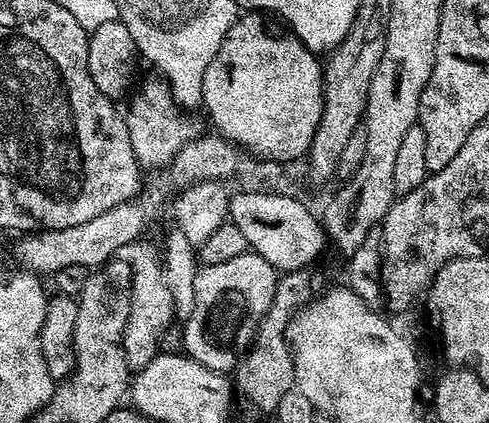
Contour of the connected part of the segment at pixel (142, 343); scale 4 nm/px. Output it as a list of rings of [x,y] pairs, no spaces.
[[[131,246],[123,248],[120,256],[129,261],[133,272],[130,278],[128,297],[130,301],[130,317],[127,320],[126,331],[122,336],[123,350],[126,352],[127,362],[131,369],[137,370],[148,366],[154,357],[159,355],[158,343],[166,332],[170,323],[175,323],[172,291],[168,288],[166,275],[163,272],[163,261],[153,256],[146,248]]]

